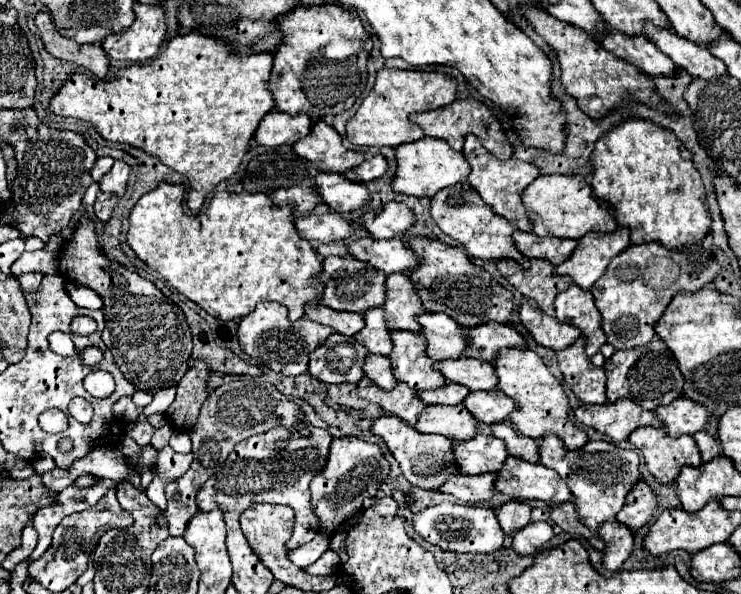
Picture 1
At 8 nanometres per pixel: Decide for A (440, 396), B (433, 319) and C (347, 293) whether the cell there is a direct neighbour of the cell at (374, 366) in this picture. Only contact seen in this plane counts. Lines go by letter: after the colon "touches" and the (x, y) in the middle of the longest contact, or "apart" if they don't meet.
A: apart
B: apart
C: apart

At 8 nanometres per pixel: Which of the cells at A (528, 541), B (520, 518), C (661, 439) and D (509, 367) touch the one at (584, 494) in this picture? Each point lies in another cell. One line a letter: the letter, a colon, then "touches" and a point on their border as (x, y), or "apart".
A: apart
B: apart
C: touches (639, 454)
D: touches (562, 441)

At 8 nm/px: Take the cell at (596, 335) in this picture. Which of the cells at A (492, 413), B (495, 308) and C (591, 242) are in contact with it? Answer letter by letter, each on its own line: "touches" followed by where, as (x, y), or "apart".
A: apart
B: apart
C: touches (581, 287)

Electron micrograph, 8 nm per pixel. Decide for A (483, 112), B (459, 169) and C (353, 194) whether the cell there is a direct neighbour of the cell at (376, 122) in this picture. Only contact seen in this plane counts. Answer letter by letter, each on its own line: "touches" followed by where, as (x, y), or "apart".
A: touches (427, 111)
B: touches (410, 141)
C: apart

